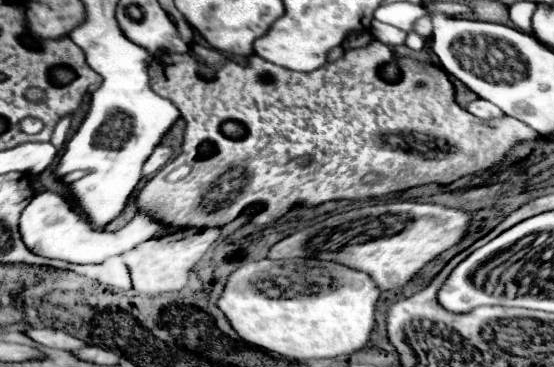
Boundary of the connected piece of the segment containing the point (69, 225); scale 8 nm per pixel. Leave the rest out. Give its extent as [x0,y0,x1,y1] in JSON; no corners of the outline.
[20,192,170,264]

